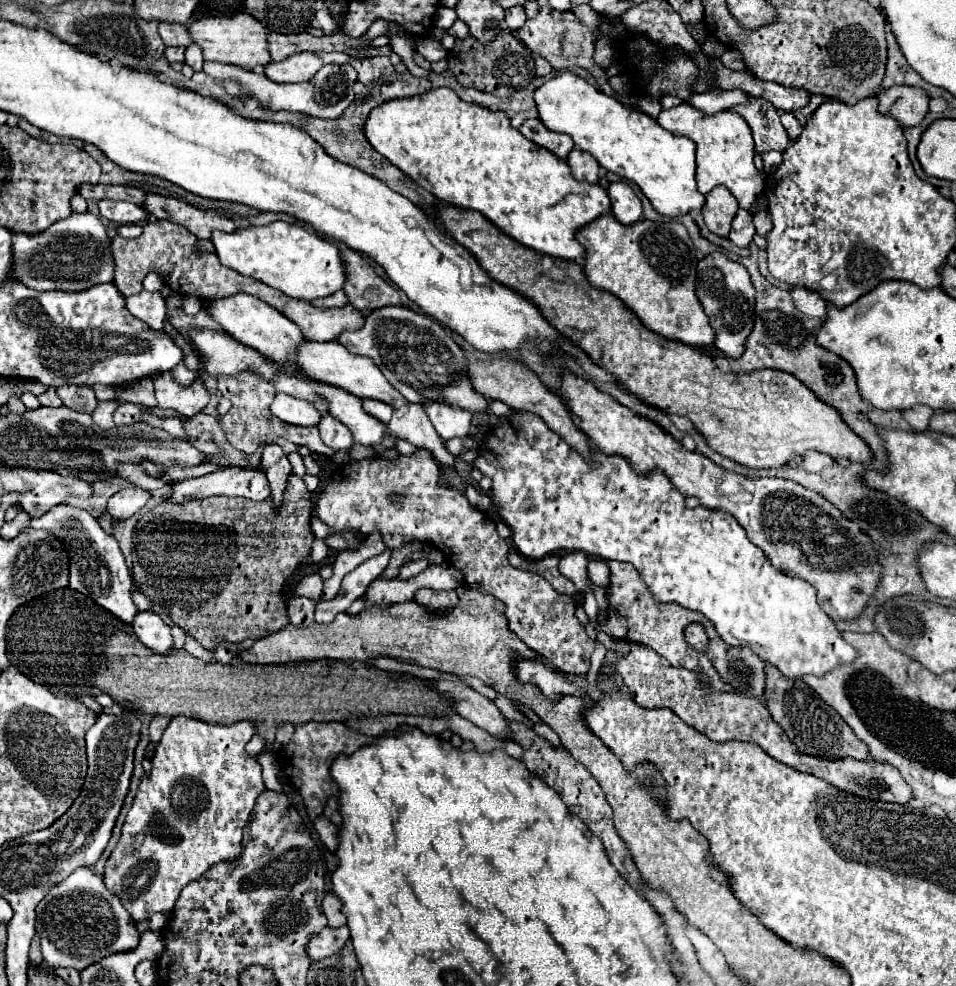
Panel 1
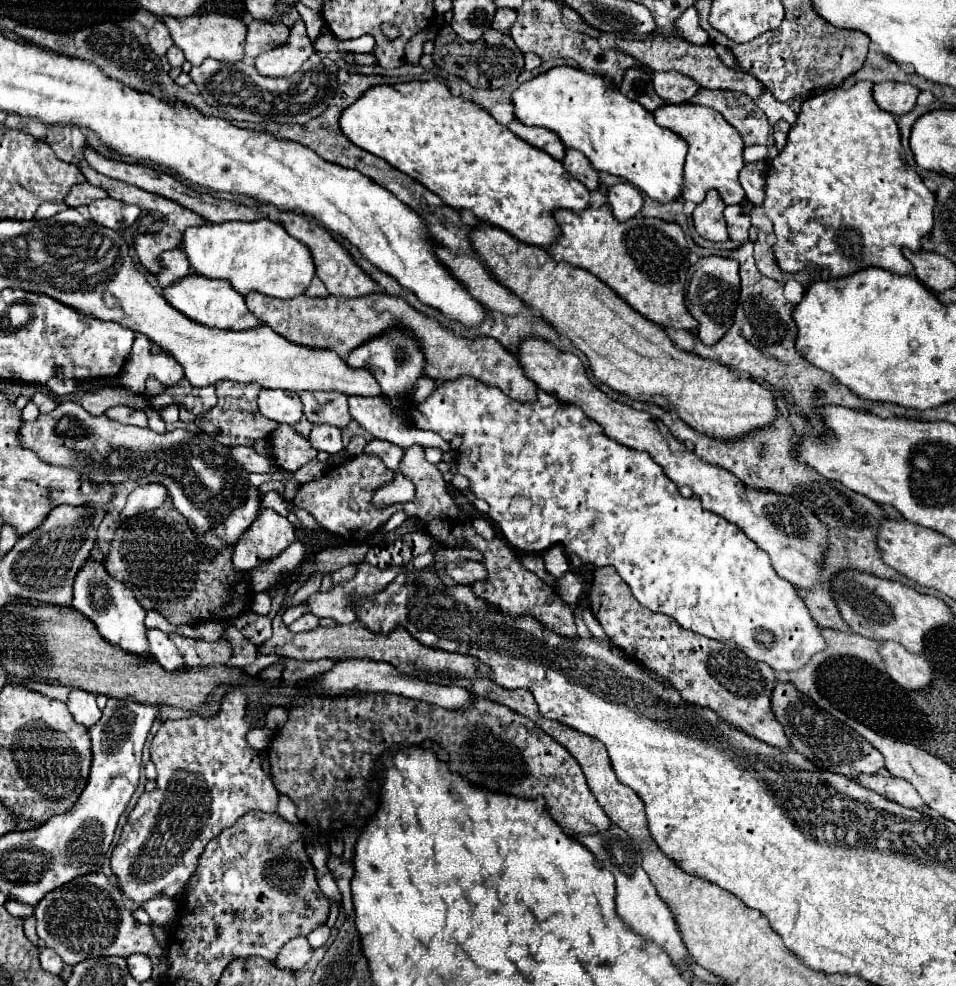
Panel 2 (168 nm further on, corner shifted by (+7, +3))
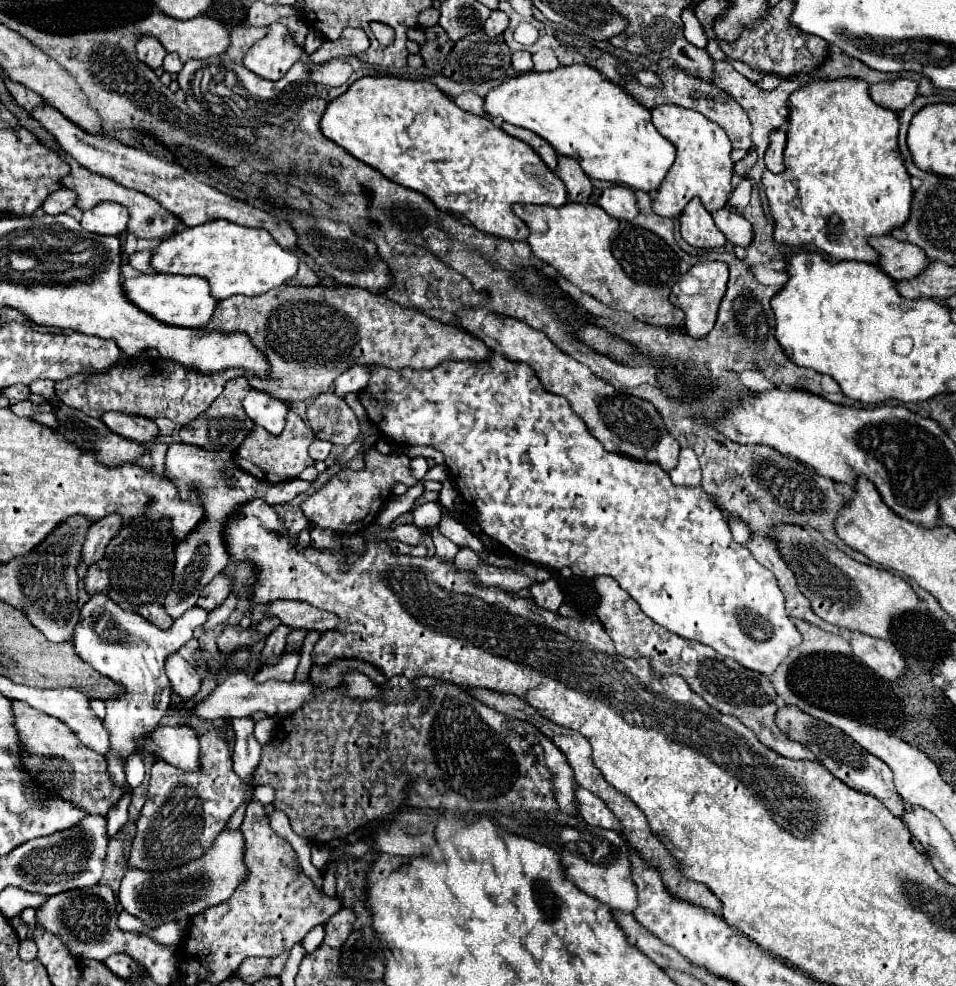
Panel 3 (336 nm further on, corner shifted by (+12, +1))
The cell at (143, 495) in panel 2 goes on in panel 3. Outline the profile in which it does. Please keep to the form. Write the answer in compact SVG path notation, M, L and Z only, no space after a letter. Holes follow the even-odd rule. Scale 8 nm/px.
M117 513L103 517L101 521L97 521L95 525L89 527L85 543L83 543L83 555L81 555L81 563L91 565L97 563L103 557L103 551L107 547L107 543L117 535L121 527L121 519Z

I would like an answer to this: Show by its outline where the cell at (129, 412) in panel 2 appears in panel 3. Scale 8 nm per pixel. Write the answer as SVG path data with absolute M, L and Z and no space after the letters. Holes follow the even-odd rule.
M105 413L103 423L111 427L117 435L123 435L125 439L133 439L135 443L149 443L153 441L159 431L155 421L145 419L145 417L135 417L135 415L121 415L121 413Z

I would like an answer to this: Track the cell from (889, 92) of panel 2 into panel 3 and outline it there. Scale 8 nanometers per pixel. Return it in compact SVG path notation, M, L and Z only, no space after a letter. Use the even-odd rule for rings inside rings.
M895 79L895 81L881 81L869 87L871 99L881 107L891 111L903 111L911 105L917 95L917 83L913 79Z

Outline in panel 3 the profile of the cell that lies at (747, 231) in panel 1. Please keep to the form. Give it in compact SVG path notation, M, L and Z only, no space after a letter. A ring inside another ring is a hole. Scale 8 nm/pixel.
M725 207L719 211L713 211L713 219L715 219L717 229L727 237L729 243L737 247L749 247L753 239L753 229L751 229L751 223L743 215Z

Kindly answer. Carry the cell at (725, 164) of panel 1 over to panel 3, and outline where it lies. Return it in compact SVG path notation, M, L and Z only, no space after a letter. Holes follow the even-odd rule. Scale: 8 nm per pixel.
M659 105L651 111L655 129L669 139L675 149L677 157L671 165L663 185L659 185L651 209L661 217L679 217L683 207L693 199L699 197L707 211L723 209L731 195L731 175L733 175L733 161L731 161L731 143L727 133L701 113L677 105Z

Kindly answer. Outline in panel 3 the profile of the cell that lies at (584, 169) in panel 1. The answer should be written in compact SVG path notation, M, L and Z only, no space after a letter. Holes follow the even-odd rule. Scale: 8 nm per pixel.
M559 157L555 175L565 183L567 189L567 199L569 201L589 201L591 195L591 181L579 167L575 159L569 157Z

